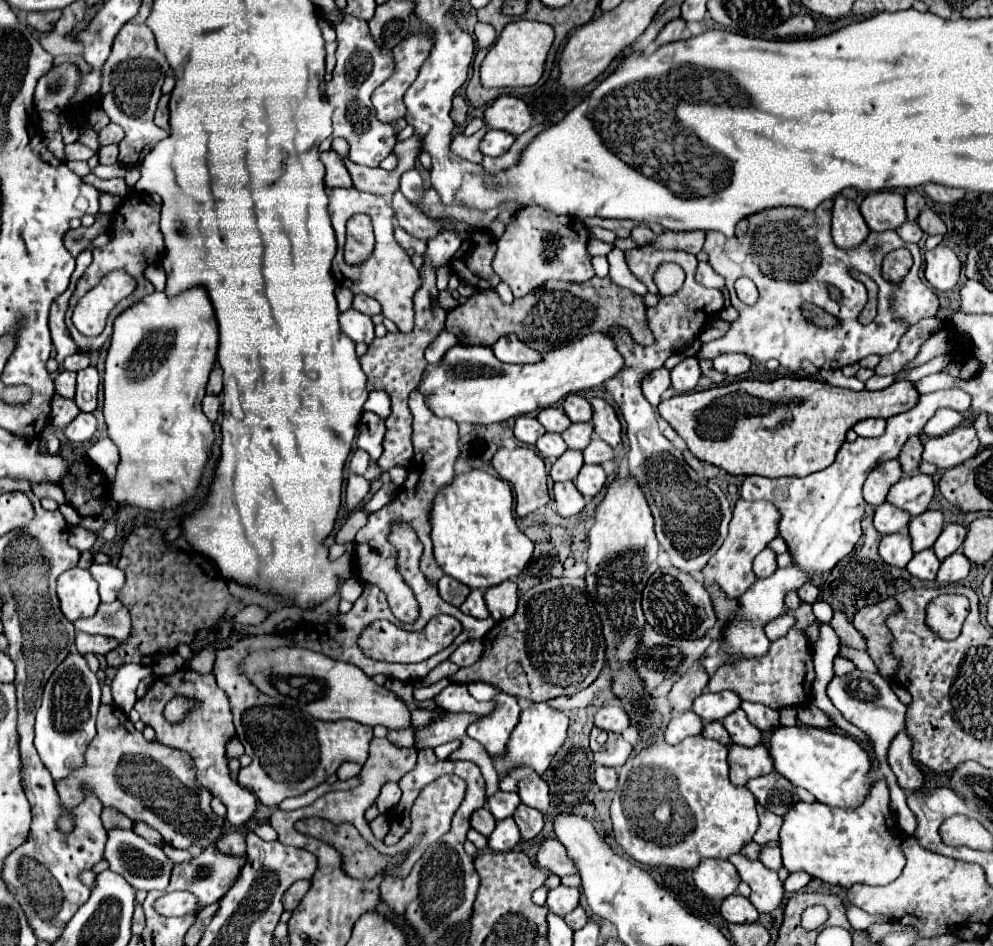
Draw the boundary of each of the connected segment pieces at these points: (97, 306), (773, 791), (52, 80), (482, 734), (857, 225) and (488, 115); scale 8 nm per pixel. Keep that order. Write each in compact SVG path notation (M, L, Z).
M124 271L108 273L92 291L94 295L86 295L78 301L72 321L76 329L88 337L100 335L106 325L106 317L110 311L128 297L136 289L136 281Z
M776 771L758 779L750 779L746 783L746 789L750 789L758 805L774 815L786 815L788 809L796 803L796 791L792 783L780 777Z
M70 63L52 67L36 85L34 105L38 111L60 113L68 105L68 99L74 95L78 83L78 69Z
M504 692L494 697L496 709L491 714L470 725L468 735L484 745L490 757L500 757L506 753L506 743L512 729L518 725L521 709L517 698Z
M844 195L834 199L832 209L832 239L842 249L858 247L870 233L858 205Z
M500 95L492 105L486 107L484 121L490 129L502 129L518 137L532 127L534 117L524 99L514 95Z

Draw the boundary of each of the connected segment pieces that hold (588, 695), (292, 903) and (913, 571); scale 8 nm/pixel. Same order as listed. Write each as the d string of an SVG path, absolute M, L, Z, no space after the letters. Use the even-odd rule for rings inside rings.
M602 669L602 673L598 675L598 679L590 687L582 689L582 693L576 693L572 697L556 697L554 701L550 701L550 705L554 709L560 709L560 711L570 711L570 709L588 707L588 705L602 707L610 699L616 699L616 695L612 691L610 669Z
M296 881L288 891L286 891L286 895L284 895L284 909L294 909L298 903L300 903L300 899L304 897L304 893L308 891L308 887L310 887L310 881Z
M924 549L924 551L916 553L910 559L910 563L906 565L910 575L914 575L918 579L926 579L926 581L934 581L936 579L938 567L940 567L940 561L938 561L938 557L936 557L936 553L932 549Z

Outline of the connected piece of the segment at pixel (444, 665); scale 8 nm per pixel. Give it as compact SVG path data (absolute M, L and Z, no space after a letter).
M446 660L436 666L424 679L416 682L416 686L430 686L444 677L450 677L458 671L458 666L449 660Z

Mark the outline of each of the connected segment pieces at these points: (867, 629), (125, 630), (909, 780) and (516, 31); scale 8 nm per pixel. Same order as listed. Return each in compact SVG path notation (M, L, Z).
M890 597L876 605L862 607L852 619L852 625L866 637L868 653L870 653L872 661L876 663L876 667L880 669L880 675L884 679L890 679L896 673L896 665L898 665L898 661L894 657L890 657L890 653L888 653L892 635L890 635L888 627L884 625L884 619L896 611L898 611L898 605Z
M114 601L114 603L108 603L108 605L100 605L94 617L78 619L74 623L74 627L82 633L106 635L106 637L112 637L118 643L122 643L130 637L132 621L130 621L128 609L120 601Z
M902 729L890 743L888 749L888 763L898 779L898 785L906 791L906 793L916 793L922 787L922 773L916 767L914 759L912 759L912 741L910 735L906 733L906 729Z
M514 21L504 27L498 41L490 47L480 67L480 81L485 87L529 87L544 75L544 63L554 43L554 29L536 21Z

